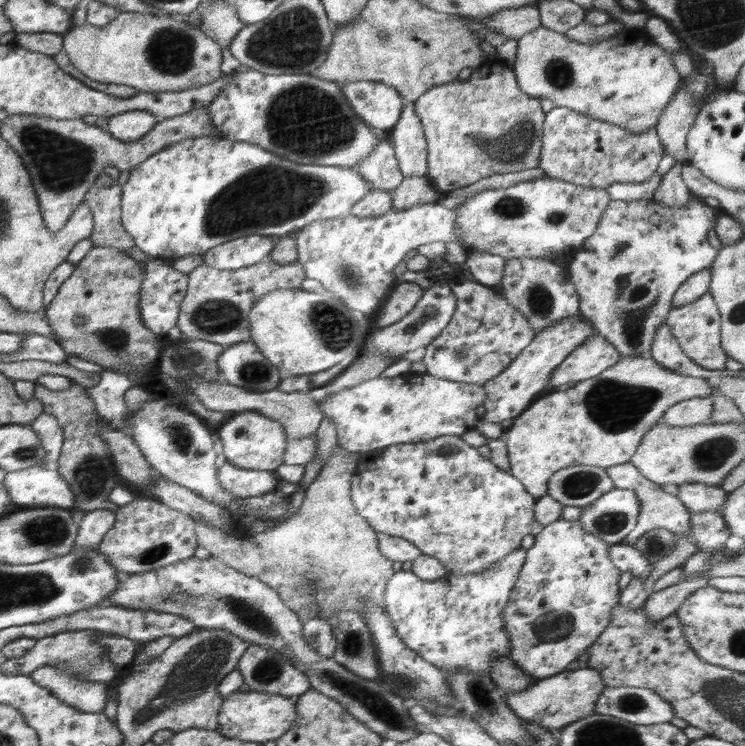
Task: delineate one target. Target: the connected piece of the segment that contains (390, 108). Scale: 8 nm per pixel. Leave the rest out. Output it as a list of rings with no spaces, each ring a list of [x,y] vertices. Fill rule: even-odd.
[[[376,81],[338,85],[355,115],[369,128],[387,132],[398,122],[403,109],[402,97],[393,86]]]

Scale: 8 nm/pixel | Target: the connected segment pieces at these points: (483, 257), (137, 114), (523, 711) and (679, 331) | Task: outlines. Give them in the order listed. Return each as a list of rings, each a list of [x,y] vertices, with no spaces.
[[[472,252],[465,260],[473,280],[488,287],[501,284],[506,261],[501,256],[489,252]]]
[[[129,110],[118,113],[107,120],[105,131],[121,141],[135,141],[143,137],[160,122],[155,114],[145,110]]]
[[[580,667],[577,670],[564,670],[546,679],[540,679],[517,692],[504,695],[508,706],[517,713],[521,720],[541,724],[551,730],[561,730],[565,726],[595,713],[595,702],[602,694],[605,684],[596,669]]]
[[[710,292],[694,302],[670,309],[665,323],[688,358],[710,370],[726,369],[727,354],[721,347],[721,316]]]

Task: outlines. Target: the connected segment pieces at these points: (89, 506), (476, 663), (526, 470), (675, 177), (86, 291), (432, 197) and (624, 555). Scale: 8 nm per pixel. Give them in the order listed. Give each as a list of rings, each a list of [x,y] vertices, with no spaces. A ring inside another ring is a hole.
[[[36,384],[34,397],[42,403],[44,413],[54,416],[62,428],[63,444],[56,470],[74,493],[72,510],[117,511],[119,506],[109,500],[109,494],[116,484],[122,484],[122,478],[118,478],[118,472],[108,456],[109,448],[106,447],[104,438],[98,434],[102,429],[102,419],[97,415],[94,402],[88,398],[88,393],[80,385],[70,385],[64,390],[52,391]]]
[[[518,548],[480,572],[463,575],[446,574],[437,581],[422,580],[411,570],[402,569],[395,572],[387,582],[384,591],[384,609],[392,619],[396,634],[408,648],[415,650],[430,664],[445,671],[446,676],[448,672],[457,672],[457,670],[489,675],[491,664],[497,658],[510,657],[511,642],[504,628],[503,610],[518,580],[525,556],[526,551]]]
[[[649,354],[624,356],[618,364],[598,376],[587,378],[568,390],[557,389],[532,402],[524,413],[513,420],[514,424],[504,433],[510,475],[520,481],[530,494],[540,498],[548,495],[548,481],[558,470],[572,465],[598,466],[606,470],[625,464],[636,452],[644,434],[657,425],[668,408],[690,398],[711,398],[713,388],[714,384],[705,378],[678,374],[658,364]]]
[[[676,159],[672,168],[662,175],[654,194],[655,202],[667,207],[679,207],[692,200],[693,196],[681,177],[683,162],[684,159]]]
[[[92,247],[92,250],[88,251],[88,254],[76,263],[75,269],[72,271],[72,274],[63,282],[63,285],[60,286],[56,296],[50,301],[47,307],[45,307],[46,316],[48,324],[51,326],[52,334],[55,334],[55,340],[62,347],[62,350],[66,354],[75,354],[80,358],[85,358],[102,366],[103,370],[111,370],[112,372],[117,372],[118,374],[123,374],[126,378],[129,378],[132,381],[134,387],[145,387],[149,389],[147,385],[148,376],[152,376],[152,372],[158,367],[159,358],[161,355],[162,344],[160,344],[160,338],[155,332],[152,332],[142,320],[139,304],[140,304],[140,289],[143,285],[145,279],[145,268],[140,262],[134,260],[130,255],[127,255],[125,252],[118,250],[116,248],[110,247]]]
[[[412,175],[404,177],[396,188],[391,190],[393,210],[411,209],[412,206],[437,203],[442,197],[427,177]]]
[[[622,542],[610,545],[609,555],[613,565],[621,572],[631,572],[633,578],[648,582],[653,564],[642,553]]]

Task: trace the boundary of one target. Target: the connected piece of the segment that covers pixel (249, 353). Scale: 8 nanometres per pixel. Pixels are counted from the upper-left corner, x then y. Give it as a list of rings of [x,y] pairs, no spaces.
[[[252,341],[239,342],[228,346],[217,360],[218,368],[223,380],[234,386],[238,386],[248,392],[268,392],[274,390],[287,374],[278,370],[276,366],[259,351],[259,348]]]

